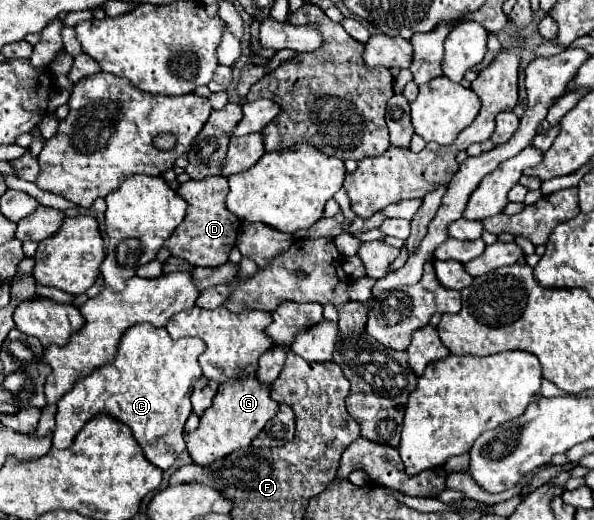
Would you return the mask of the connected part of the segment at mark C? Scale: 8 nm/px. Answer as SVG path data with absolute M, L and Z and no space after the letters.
M134 324L122 334L114 360L78 378L74 388L58 402L56 430L52 434L54 448L68 448L92 416L106 412L130 426L144 456L154 466L162 470L170 468L176 456L186 450L184 424L192 414L190 394L196 380L202 376L198 356L204 350L206 344L198 338L172 340L166 328Z

